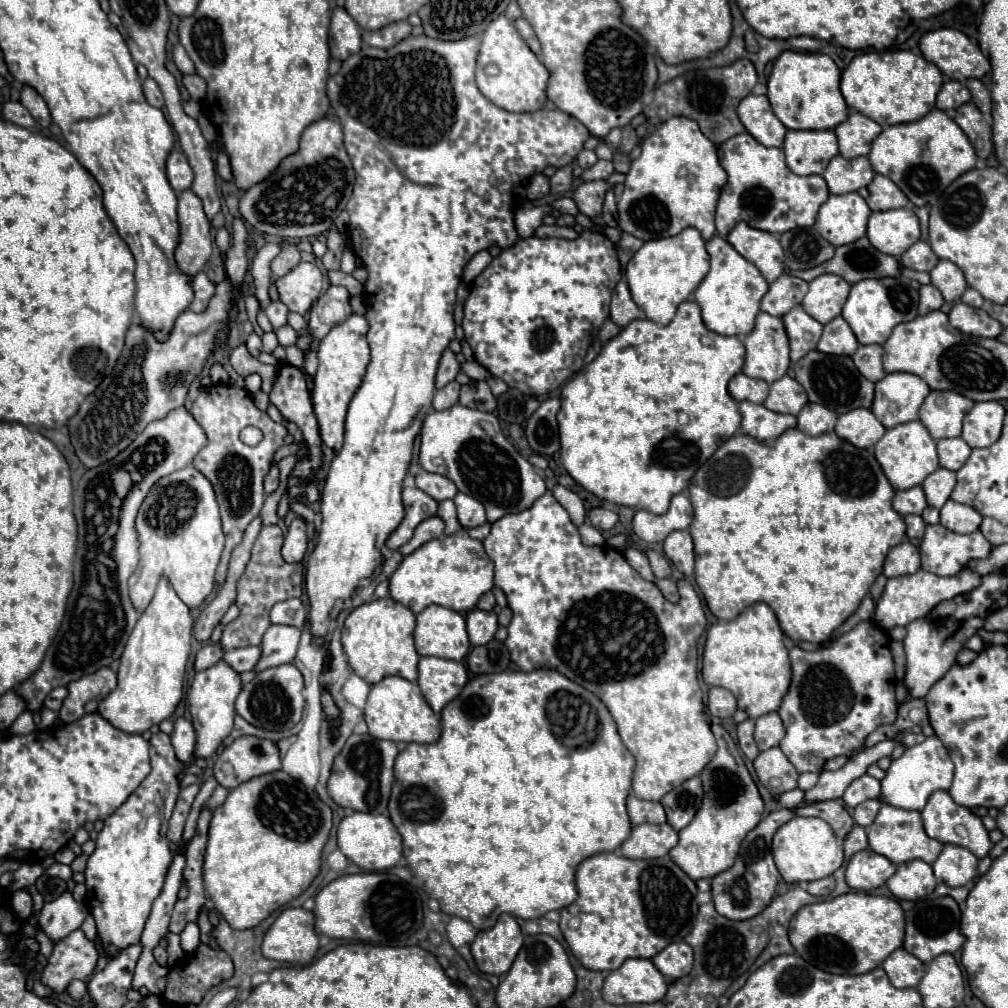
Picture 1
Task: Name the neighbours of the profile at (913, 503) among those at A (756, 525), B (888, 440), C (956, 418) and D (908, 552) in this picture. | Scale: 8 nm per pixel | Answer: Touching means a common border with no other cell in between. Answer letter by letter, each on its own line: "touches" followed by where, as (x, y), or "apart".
A: touches (894, 508)
B: touches (909, 487)
C: apart
D: apart

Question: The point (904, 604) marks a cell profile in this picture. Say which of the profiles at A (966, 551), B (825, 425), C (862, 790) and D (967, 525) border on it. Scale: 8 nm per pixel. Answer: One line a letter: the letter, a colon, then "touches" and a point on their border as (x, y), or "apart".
A: touches (941, 575)
B: apart
C: apart
D: apart

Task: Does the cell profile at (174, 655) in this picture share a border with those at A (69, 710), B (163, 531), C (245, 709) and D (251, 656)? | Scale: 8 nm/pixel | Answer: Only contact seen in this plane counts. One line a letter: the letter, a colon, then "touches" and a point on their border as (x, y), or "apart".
A: touches (110, 692)
B: touches (174, 591)
C: apart
D: apart

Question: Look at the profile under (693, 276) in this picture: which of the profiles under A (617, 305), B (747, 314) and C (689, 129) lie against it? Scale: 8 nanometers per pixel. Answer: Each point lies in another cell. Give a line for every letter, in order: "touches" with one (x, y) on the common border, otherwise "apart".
A: touches (632, 297)
B: touches (707, 271)
C: touches (679, 233)

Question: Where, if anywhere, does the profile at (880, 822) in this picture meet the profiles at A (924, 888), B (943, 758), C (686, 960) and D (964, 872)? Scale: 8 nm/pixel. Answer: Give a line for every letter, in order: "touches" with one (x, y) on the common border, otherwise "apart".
A: touches (915, 859)
B: touches (900, 807)
C: apart
D: touches (938, 854)

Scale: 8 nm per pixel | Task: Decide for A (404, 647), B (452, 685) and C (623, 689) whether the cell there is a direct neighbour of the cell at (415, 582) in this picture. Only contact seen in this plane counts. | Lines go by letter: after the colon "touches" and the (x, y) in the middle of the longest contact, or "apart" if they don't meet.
A: touches (403, 605)
B: apart
C: touches (492, 563)

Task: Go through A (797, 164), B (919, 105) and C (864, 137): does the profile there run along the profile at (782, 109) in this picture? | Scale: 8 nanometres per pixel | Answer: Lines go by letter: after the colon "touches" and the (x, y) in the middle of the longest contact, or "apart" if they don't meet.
A: touches (810, 129)
B: touches (841, 93)
C: touches (844, 120)

